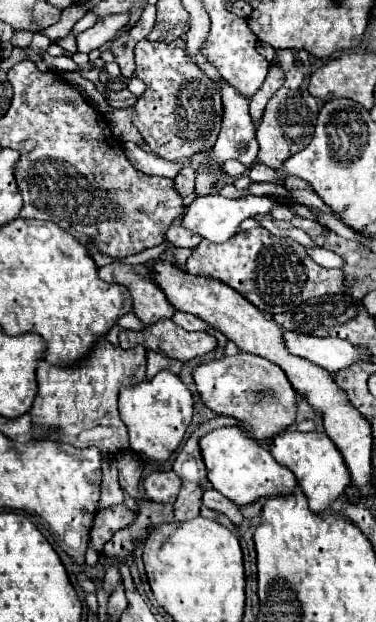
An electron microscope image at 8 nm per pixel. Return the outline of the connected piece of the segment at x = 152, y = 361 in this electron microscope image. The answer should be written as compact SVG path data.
M147 352L147 376L149 378L153 378L159 370L165 370L165 368L179 374L181 366L183 364L179 360L173 360L173 358L169 358L169 356L161 354L161 352Z

